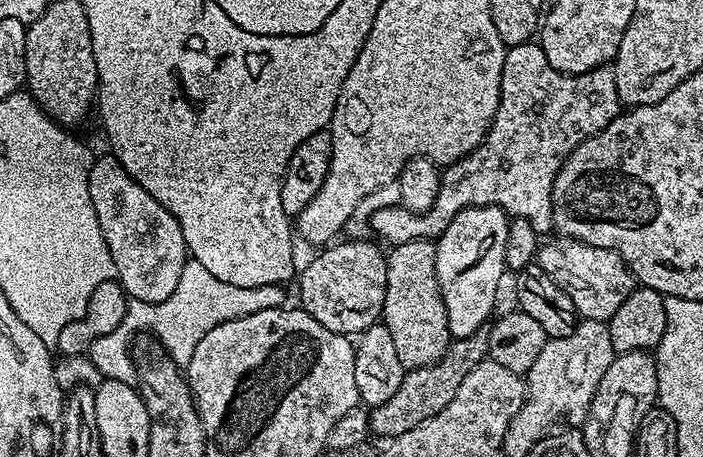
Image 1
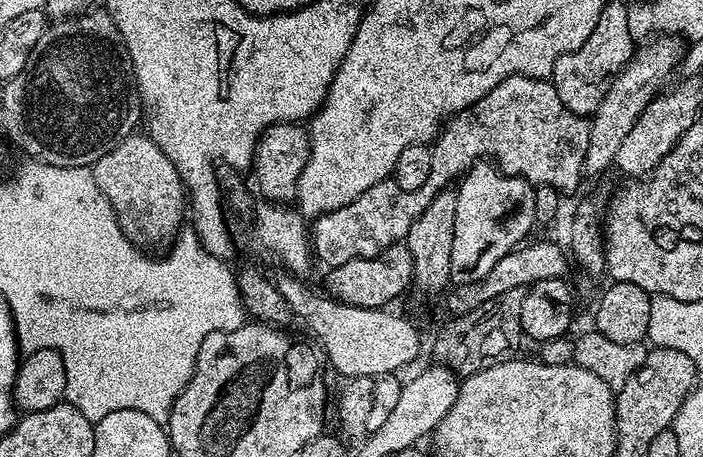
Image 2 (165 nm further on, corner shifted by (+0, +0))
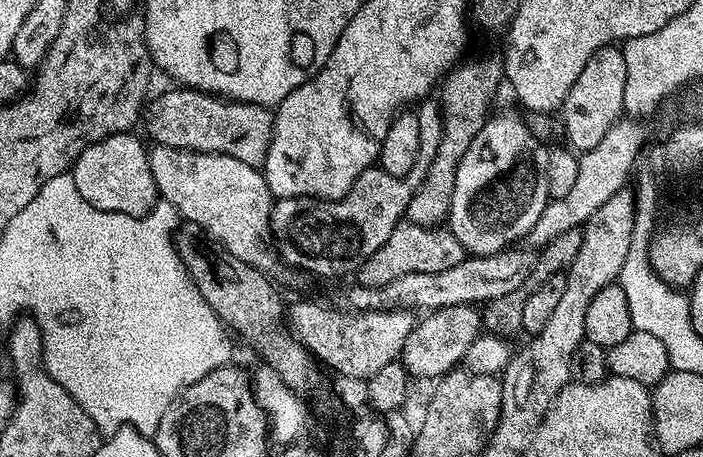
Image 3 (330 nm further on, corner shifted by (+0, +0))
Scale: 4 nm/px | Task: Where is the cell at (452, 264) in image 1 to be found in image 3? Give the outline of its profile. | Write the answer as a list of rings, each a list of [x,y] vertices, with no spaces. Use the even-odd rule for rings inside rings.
[[[512,112],[495,116],[482,126],[482,130],[478,130],[474,142],[470,142],[470,150],[466,150],[466,154],[462,154],[462,162],[458,162],[458,178],[454,178],[454,198],[446,221],[454,238],[462,242],[465,253],[474,256],[493,255],[515,245],[515,240],[523,241],[550,202],[546,190],[549,145],[544,145],[545,141],[532,131],[522,117],[515,116]]]

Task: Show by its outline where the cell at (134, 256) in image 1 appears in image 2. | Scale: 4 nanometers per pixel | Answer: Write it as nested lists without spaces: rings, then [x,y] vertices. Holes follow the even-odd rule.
[[[133,134],[118,142],[110,154],[102,154],[98,162],[91,165],[94,174],[96,188],[102,190],[102,194],[110,202],[110,206],[116,211],[116,217],[122,231],[128,235],[129,240],[141,249],[160,248],[171,245],[181,231],[184,216],[186,220],[186,189],[180,181],[178,170],[170,158],[147,134]]]

